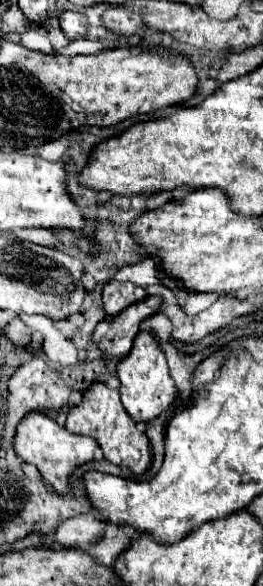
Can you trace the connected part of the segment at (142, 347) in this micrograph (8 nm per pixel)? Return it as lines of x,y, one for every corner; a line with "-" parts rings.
149,332
137,334
131,352
117,364
117,378
121,380
121,402
135,422
149,422
157,418
177,398
177,388
169,374
165,354

